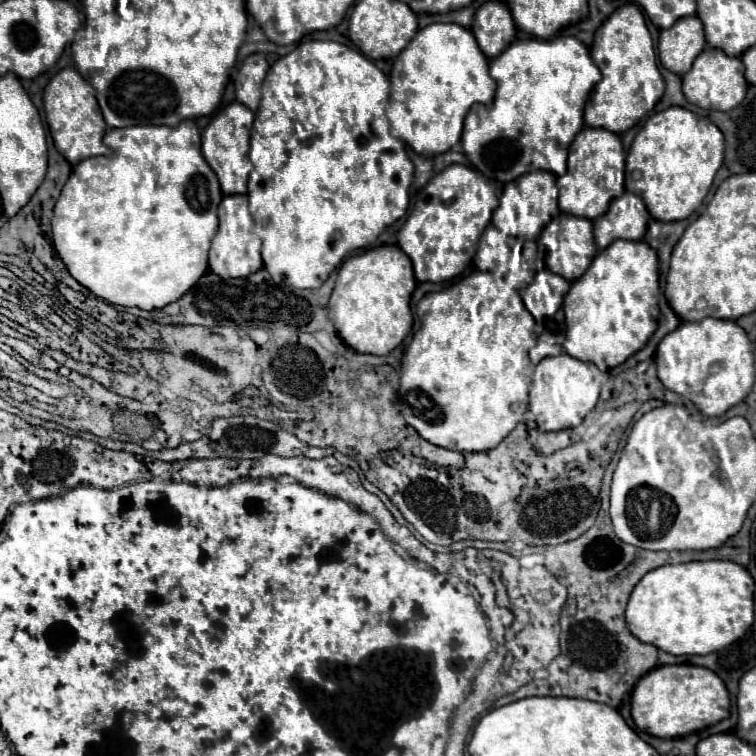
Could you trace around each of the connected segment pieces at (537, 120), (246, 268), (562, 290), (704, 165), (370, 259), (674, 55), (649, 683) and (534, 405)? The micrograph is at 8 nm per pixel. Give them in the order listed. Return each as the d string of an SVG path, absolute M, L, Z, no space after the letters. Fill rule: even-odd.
M554 37L554 39L548 39L548 41L542 41L542 39L524 39L524 41L514 41L512 45L508 45L508 49L504 49L504 53L500 53L500 57L492 59L490 63L490 77L496 81L496 97L494 97L494 103L492 107L484 107L484 105L472 105L466 121L464 121L464 131L462 131L462 147L464 147L464 153L468 155L470 163L486 177L486 179L494 179L494 181L500 181L500 183L510 183L514 181L516 177L524 175L524 173L530 173L532 169L544 169L544 171L550 171L554 175L564 175L564 169L566 169L566 159L568 159L568 145L572 141L572 137L576 137L576 133L584 127L584 105L586 105L586 99L592 91L592 87L600 81L600 71L596 69L592 57L590 57L590 51L586 49L586 45L582 41L578 41L576 37Z
M246 195L224 197L218 207L218 219L220 227L210 247L210 269L222 279L248 277L256 273L262 267L262 257L260 257L260 239L254 233L254 221L248 209L248 197Z
M544 269L520 293L526 309L534 315L534 319L540 321L544 317L552 317L560 309L568 289L570 283L564 277L552 273L550 269Z
M682 107L654 113L634 137L626 163L626 191L642 197L658 221L688 219L708 195L724 159L722 131L702 115Z
M382 245L360 255L348 257L336 279L328 309L330 319L342 341L358 353L388 355L396 349L412 329L410 297L416 287L412 261L404 257L398 245Z
M696 15L682 17L658 39L658 57L662 67L676 75L684 75L704 49L704 25Z
M660 665L644 675L632 691L632 719L654 737L674 739L696 733L730 715L730 697L722 679L706 667Z
M568 353L558 357L542 359L534 369L534 387L530 389L530 411L536 417L538 429L560 431L572 429L582 423L582 419L596 407L600 397L600 387L604 381L604 373L594 363L584 363Z

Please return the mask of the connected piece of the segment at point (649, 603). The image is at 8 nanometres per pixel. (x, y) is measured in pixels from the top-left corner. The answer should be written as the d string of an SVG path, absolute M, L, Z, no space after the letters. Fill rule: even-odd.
M690 561L658 567L646 573L634 587L626 607L626 623L636 639L672 655L708 655L720 651L738 641L754 623L754 579L732 561Z

